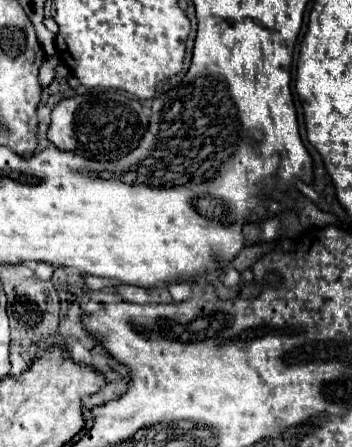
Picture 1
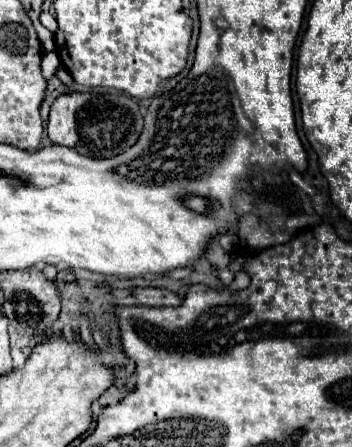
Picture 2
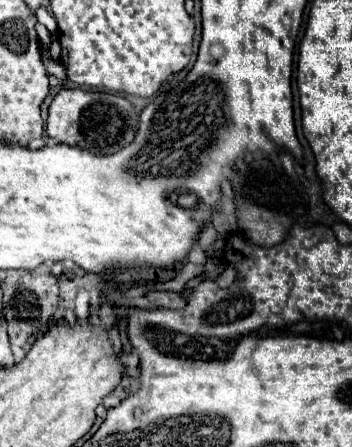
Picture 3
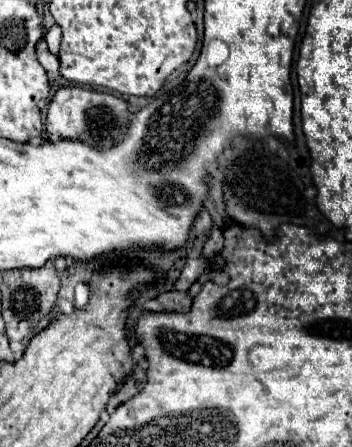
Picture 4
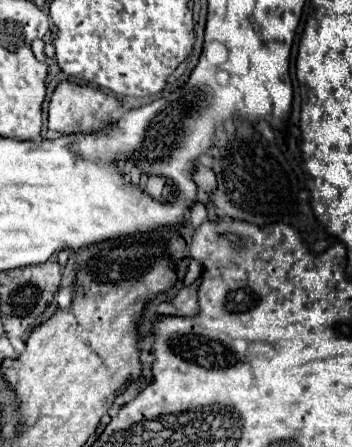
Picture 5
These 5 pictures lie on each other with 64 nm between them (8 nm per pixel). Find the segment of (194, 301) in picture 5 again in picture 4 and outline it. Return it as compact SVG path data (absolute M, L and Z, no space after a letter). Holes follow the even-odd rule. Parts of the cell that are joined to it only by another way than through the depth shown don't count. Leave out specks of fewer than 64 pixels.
M164 292L156 300L172 312L188 312L192 308L192 296L188 292Z

